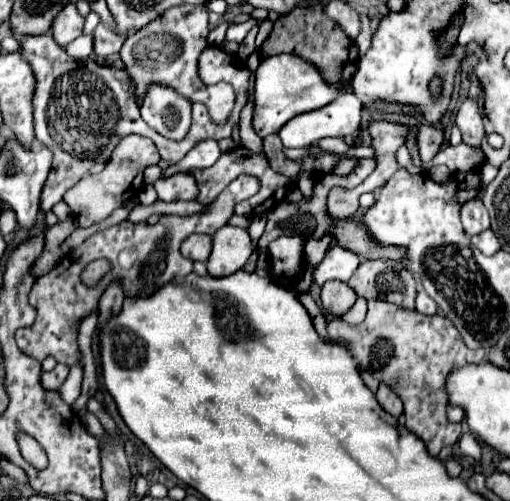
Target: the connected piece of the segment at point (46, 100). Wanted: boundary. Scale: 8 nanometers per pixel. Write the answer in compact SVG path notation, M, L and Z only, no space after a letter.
M47 31L37 37L19 37L21 49L19 53L23 59L31 65L35 79L37 79L37 89L33 97L33 117L35 117L35 139L43 145L47 145L53 151L53 169L51 175L43 187L41 193L41 213L49 213L53 205L57 205L65 191L71 189L77 181L81 181L89 169L95 163L107 163L115 145L127 137L127 135L143 135L153 139L157 145L161 157L165 161L181 161L199 141L205 139L223 139L231 137L231 129L235 123L239 123L239 111L243 109L245 101L249 99L249 77L251 71L247 67L241 67L239 61L223 53L219 47L207 47L201 57L199 57L199 77L209 83L229 83L235 89L235 107L229 115L229 121L225 125L217 125L211 121L209 111L203 103L197 103L197 111L193 111L193 125L185 139L181 141L171 141L157 131L153 131L149 125L139 115L137 107L137 91L135 85L129 77L129 71L125 67L113 67L113 65L103 65L93 59L81 59L73 61L71 67L71 57L65 53L61 45L53 41L53 35Z

